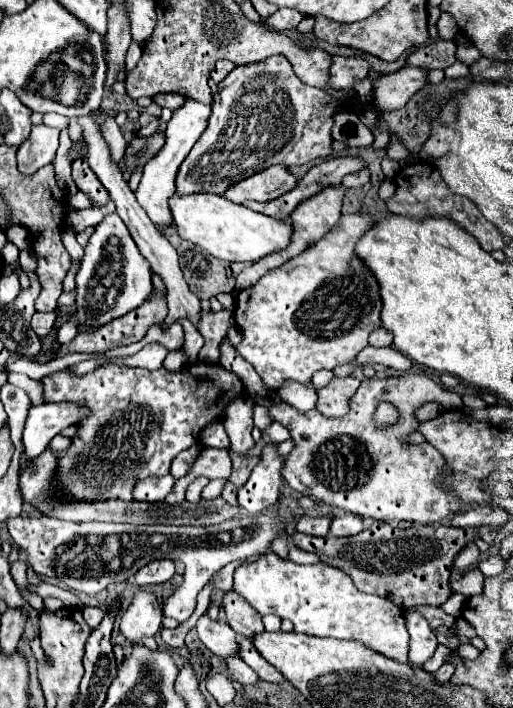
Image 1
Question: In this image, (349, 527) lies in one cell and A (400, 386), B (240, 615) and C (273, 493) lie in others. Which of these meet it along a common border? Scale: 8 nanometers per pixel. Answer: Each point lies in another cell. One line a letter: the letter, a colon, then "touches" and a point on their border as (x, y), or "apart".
A: touches (353, 513)
B: apart
C: apart

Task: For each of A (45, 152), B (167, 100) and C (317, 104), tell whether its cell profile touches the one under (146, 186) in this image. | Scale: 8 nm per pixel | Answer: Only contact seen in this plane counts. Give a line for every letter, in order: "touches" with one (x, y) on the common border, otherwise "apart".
A: apart
B: touches (180, 106)
C: touches (192, 148)

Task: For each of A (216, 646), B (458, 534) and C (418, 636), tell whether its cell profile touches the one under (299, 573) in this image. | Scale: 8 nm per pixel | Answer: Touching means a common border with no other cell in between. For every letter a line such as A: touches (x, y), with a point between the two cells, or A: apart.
A: apart
B: touches (359, 589)
C: touches (408, 634)

